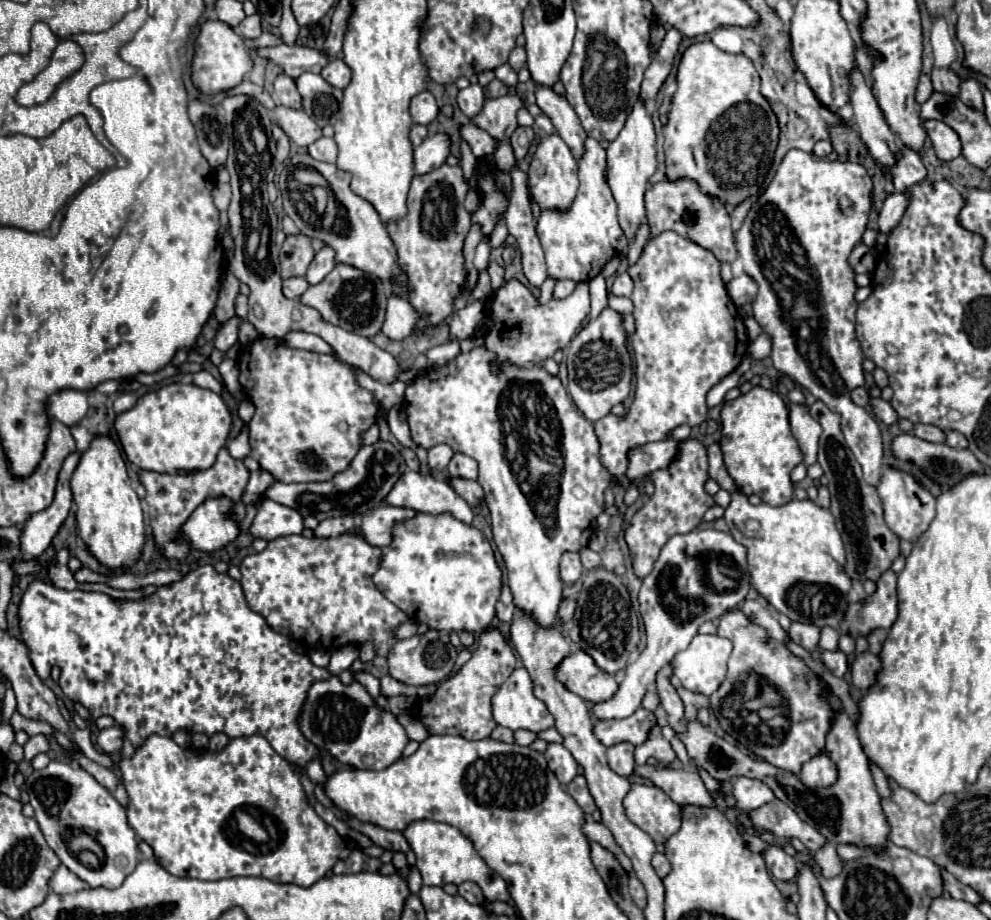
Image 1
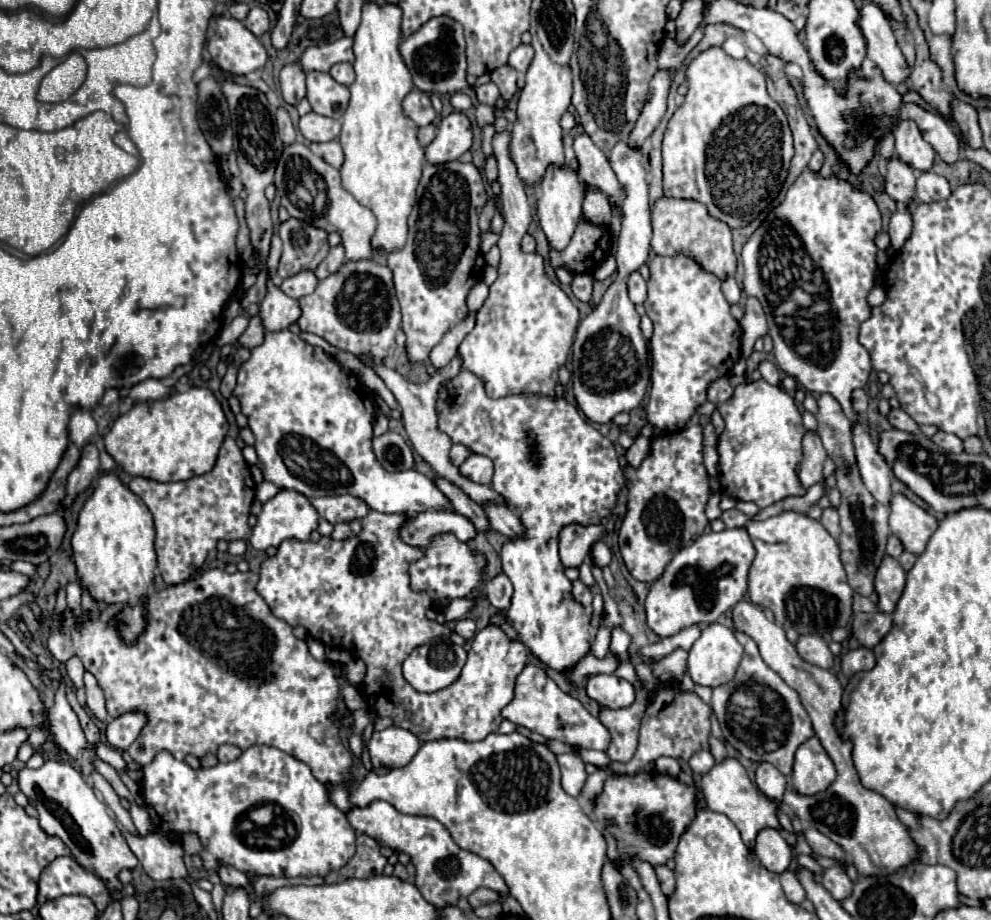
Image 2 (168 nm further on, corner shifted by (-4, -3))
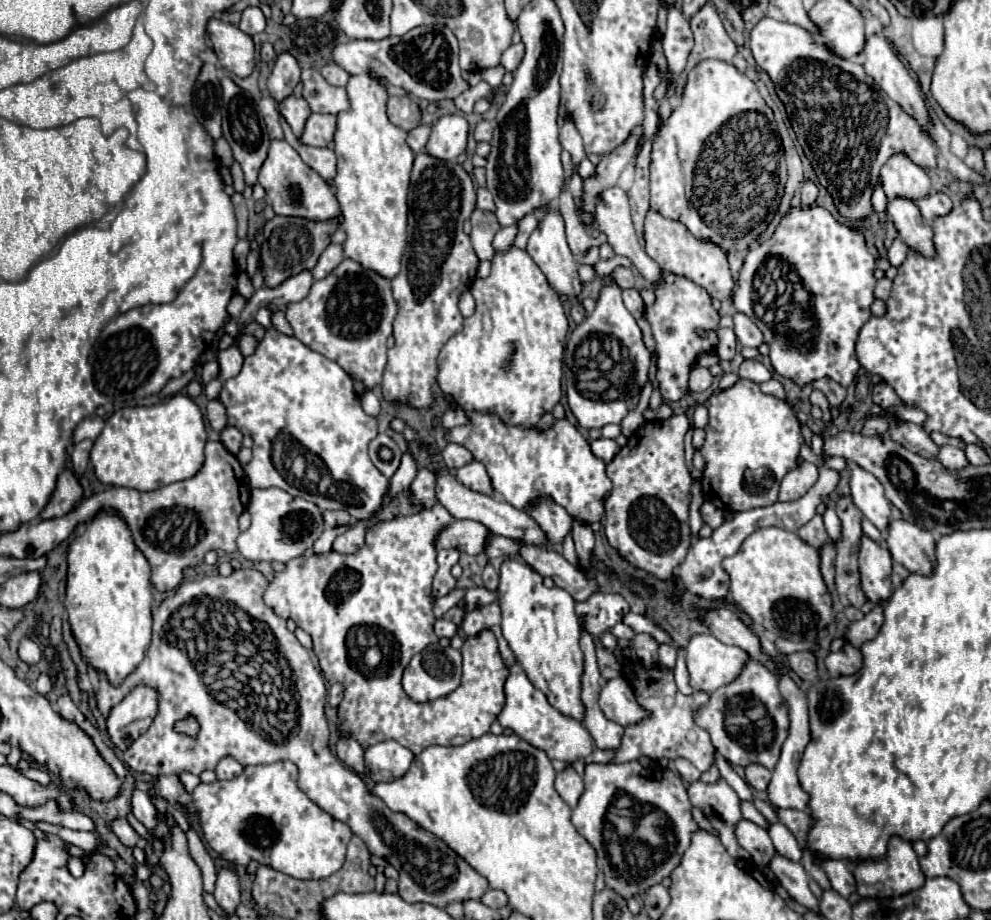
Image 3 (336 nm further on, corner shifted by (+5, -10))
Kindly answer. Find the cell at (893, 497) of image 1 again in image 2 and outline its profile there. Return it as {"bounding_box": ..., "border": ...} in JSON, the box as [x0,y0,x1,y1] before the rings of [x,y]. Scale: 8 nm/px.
{"bounding_box":[890,494,938,554],"border":[[[896,494],[890,502],[890,530],[900,538],[904,550],[912,554],[922,554],[930,536],[938,528],[938,520],[926,510],[918,508],[912,500]]]}

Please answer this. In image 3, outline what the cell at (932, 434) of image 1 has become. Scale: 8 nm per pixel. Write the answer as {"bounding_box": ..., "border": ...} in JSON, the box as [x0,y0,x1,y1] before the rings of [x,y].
{"bounding_box":[937,445,969,471],"border":[[[943,445],[943,447],[939,449],[937,459],[943,463],[943,467],[947,467],[947,469],[951,469],[951,471],[955,471],[955,469],[963,469],[963,467],[969,465],[969,461],[967,461],[963,449],[949,447],[949,445]]]}

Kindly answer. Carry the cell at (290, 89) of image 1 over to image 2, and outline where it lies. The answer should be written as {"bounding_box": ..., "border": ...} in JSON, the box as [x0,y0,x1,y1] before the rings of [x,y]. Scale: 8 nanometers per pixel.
{"bounding_box":[280,62,306,106],"border":[[[298,62],[286,64],[280,70],[280,90],[288,104],[296,106],[306,96],[306,72]]]}

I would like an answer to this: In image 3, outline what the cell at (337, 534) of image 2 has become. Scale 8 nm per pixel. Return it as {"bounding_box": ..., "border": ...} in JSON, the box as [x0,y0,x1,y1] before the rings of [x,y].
{"bounding_box":[333,521,367,553],"border":[[[353,521],[353,525],[335,539],[333,543],[333,551],[337,553],[355,553],[365,541],[365,531],[367,531],[367,525],[363,521]]]}

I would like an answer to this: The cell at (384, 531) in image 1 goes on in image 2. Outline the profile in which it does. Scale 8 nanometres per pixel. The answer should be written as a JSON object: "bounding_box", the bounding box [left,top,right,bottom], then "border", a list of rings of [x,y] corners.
{"bounding_box":[402,510,476,546],"border":[[[428,510],[422,514],[414,514],[408,524],[402,528],[402,540],[412,546],[428,546],[434,536],[440,534],[454,534],[460,542],[470,542],[476,536],[474,524],[458,514],[448,510]]]}

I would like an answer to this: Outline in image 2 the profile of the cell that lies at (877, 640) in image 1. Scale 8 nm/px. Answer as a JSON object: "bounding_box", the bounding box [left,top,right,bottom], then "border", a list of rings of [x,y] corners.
{"bounding_box":[852,612,892,648],"border":[[[872,612],[872,614],[854,614],[852,620],[852,634],[854,638],[866,646],[874,648],[892,628],[892,614],[886,612]]]}

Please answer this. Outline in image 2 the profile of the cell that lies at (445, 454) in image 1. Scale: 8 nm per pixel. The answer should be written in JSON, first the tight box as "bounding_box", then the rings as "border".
{"bounding_box":[450,444,472,466],"border":[[[454,444],[454,446],[452,446],[452,452],[450,452],[450,460],[452,460],[456,466],[460,466],[470,454],[472,454],[472,452],[470,452],[468,446],[464,446],[464,444]]]}

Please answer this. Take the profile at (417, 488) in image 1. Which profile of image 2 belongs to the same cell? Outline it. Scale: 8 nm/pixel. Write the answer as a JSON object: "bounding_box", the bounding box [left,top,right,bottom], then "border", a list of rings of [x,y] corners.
{"bounding_box":[234,330,450,514],"border":[[[290,330],[266,332],[264,344],[254,348],[250,358],[240,366],[234,396],[240,402],[242,414],[248,418],[250,430],[256,436],[258,468],[264,480],[278,488],[294,488],[308,498],[350,494],[368,504],[368,508],[386,514],[418,514],[426,510],[448,510],[450,500],[436,484],[416,470],[386,472],[372,450],[372,422],[376,416],[372,394],[360,378],[342,368],[330,354],[318,346],[310,346]]]}

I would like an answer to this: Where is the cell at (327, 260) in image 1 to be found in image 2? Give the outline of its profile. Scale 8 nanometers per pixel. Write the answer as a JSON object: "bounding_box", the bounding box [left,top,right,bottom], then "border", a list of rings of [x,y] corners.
{"bounding_box":[316,244,346,280],"border":[[[338,244],[338,246],[330,248],[328,256],[326,256],[326,258],[320,262],[320,266],[316,268],[316,276],[318,276],[318,280],[322,280],[322,278],[326,278],[326,276],[334,274],[334,272],[344,264],[344,262],[346,262],[344,246],[342,246],[342,244]]]}

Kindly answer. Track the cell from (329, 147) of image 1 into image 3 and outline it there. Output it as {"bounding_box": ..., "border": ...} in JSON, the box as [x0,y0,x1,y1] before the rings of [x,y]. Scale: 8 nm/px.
{"bounding_box":[283,123,335,181],"border":[[[283,123],[285,127],[285,139],[291,147],[297,149],[297,153],[301,155],[301,159],[313,169],[317,171],[325,181],[333,179],[335,177],[335,153],[333,149],[321,149],[321,147],[309,147],[309,145],[303,145],[287,127],[287,123]]]}

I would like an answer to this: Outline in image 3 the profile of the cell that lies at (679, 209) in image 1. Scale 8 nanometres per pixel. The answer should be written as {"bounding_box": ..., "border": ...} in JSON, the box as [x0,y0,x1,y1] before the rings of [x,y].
{"bounding_box":[645,211,735,301],"border":[[[649,211],[645,217],[645,243],[647,243],[647,247],[645,247],[647,255],[651,259],[655,259],[655,263],[659,263],[659,267],[663,271],[671,271],[671,273],[691,279],[693,283],[707,289],[707,293],[713,299],[723,301],[731,295],[735,281],[731,277],[725,251],[715,243],[695,239],[683,223],[667,219],[667,217],[659,215],[657,211]]]}

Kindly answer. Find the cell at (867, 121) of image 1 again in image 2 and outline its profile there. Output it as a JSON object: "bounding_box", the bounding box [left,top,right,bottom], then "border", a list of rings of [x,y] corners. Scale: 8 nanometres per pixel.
{"bounding_box":[886,158,916,208],"border":[[[892,158],[886,164],[886,192],[896,200],[900,208],[910,208],[916,196],[916,176],[908,164],[900,164],[900,160]]]}

